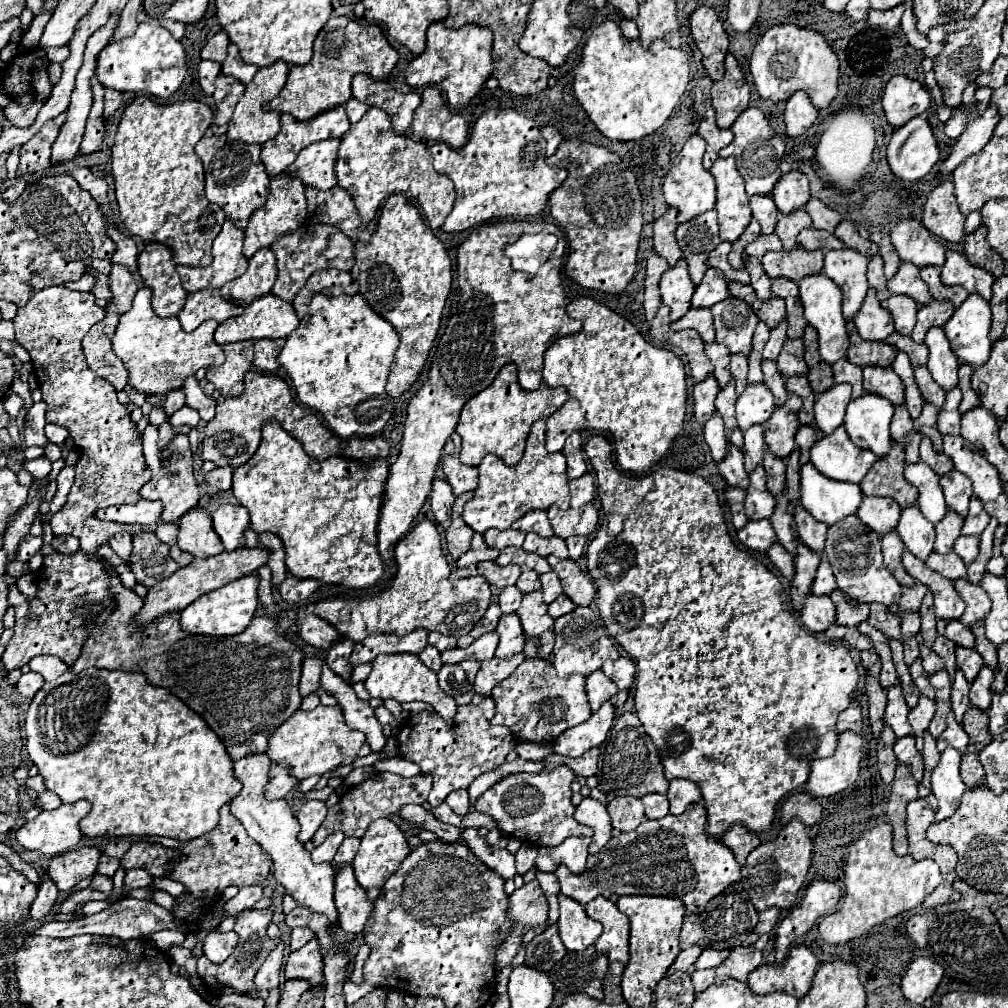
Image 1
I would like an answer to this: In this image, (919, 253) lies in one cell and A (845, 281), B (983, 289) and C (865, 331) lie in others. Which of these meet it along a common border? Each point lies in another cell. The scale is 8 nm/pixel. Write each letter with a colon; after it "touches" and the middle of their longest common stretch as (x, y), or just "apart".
A: apart
B: touches (945, 256)
C: apart

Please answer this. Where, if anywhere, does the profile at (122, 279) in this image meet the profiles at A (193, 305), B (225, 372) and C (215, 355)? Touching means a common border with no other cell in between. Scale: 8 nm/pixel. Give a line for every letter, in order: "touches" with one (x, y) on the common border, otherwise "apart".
A: apart
B: apart
C: touches (131, 302)

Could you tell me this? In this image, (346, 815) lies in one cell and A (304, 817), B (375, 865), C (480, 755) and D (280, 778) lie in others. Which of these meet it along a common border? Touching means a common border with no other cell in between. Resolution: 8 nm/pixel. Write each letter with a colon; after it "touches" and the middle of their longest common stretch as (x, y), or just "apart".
A: touches (320, 824)
B: touches (372, 822)
C: touches (431, 785)
D: apart

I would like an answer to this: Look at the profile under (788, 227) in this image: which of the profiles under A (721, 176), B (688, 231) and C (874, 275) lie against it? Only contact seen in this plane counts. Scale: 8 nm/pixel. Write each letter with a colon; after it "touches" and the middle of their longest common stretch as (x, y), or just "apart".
A: apart
B: apart
C: apart

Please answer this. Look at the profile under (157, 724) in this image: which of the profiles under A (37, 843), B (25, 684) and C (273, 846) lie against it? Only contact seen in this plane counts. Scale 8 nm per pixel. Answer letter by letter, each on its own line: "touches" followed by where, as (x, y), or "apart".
A: touches (85, 815)
B: touches (38, 690)
C: touches (239, 780)

